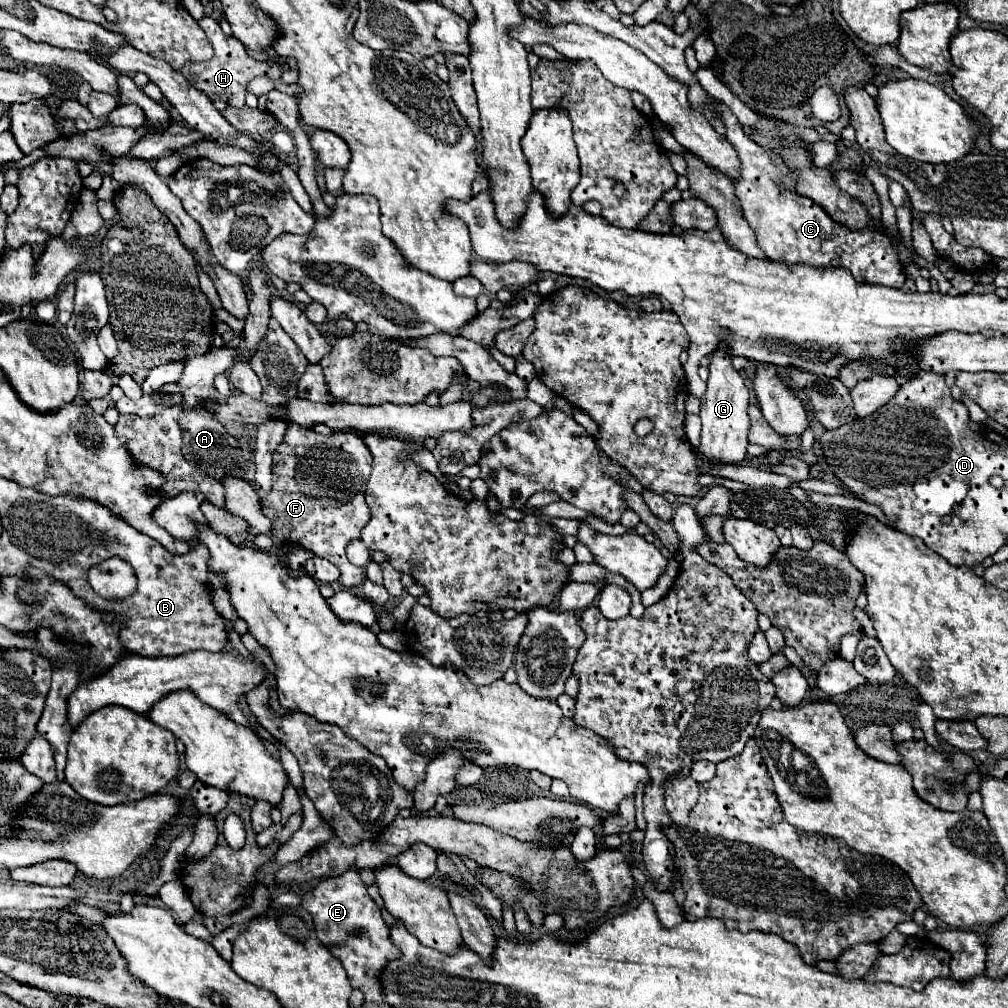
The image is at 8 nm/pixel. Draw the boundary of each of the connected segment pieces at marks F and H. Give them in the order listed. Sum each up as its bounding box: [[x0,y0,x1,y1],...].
[[262,422,372,588],[180,16,294,108]]

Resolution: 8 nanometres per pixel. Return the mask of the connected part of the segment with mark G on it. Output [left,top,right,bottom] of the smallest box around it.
[698,346,750,464]

